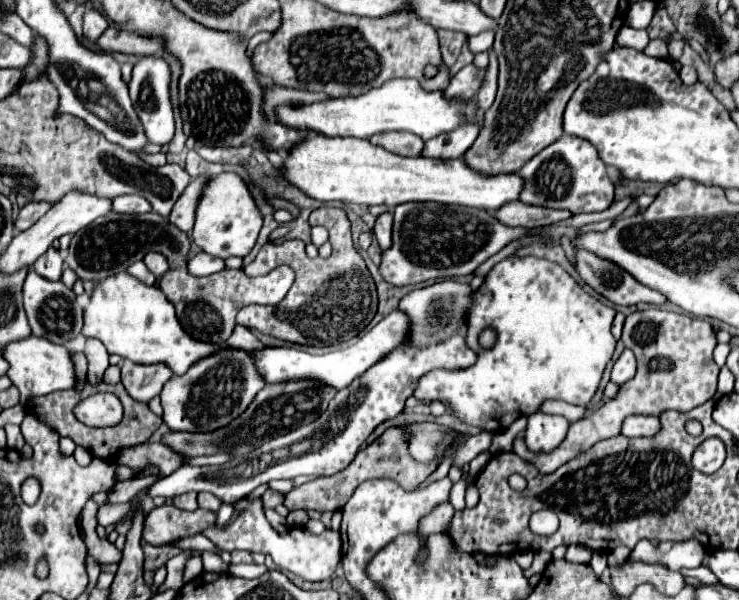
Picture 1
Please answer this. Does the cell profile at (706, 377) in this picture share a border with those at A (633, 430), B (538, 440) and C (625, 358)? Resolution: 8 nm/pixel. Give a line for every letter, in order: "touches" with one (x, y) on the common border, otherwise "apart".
A: touches (636, 414)
B: touches (552, 449)
C: touches (635, 368)

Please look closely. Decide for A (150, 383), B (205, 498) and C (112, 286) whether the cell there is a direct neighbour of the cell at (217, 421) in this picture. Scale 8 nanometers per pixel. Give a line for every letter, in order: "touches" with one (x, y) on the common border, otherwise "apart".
A: touches (163, 384)
B: apart
C: touches (196, 361)

